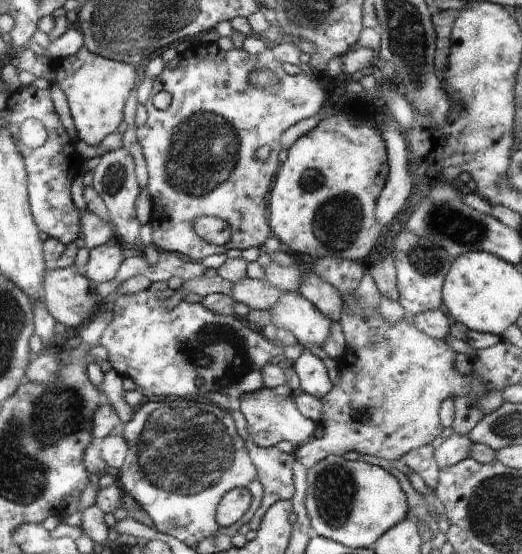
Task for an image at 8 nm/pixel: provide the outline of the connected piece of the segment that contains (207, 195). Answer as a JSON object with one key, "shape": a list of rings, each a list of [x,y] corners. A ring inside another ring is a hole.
{"shape":[[[214,38],[211,40],[208,39],[200,45],[187,48],[181,53],[177,53],[176,57],[165,64],[164,71],[158,77],[156,81],[153,81],[153,86],[151,90],[151,97],[146,101],[145,107],[147,109],[147,121],[144,122],[144,126],[140,127],[137,131],[137,137],[139,143],[142,145],[144,159],[146,160],[146,166],[148,170],[148,182],[146,190],[150,193],[150,199],[152,203],[152,215],[151,222],[152,224],[152,245],[156,247],[157,250],[180,253],[180,255],[186,255],[188,259],[192,259],[193,262],[199,262],[204,257],[209,255],[214,255],[217,253],[226,253],[228,247],[233,249],[236,254],[248,249],[248,247],[259,248],[266,243],[266,239],[270,237],[270,227],[268,227],[268,217],[266,217],[266,195],[270,191],[270,183],[272,183],[272,177],[278,169],[278,153],[280,153],[280,140],[282,135],[287,131],[288,128],[291,128],[294,123],[298,123],[301,119],[312,117],[320,111],[322,103],[324,103],[326,95],[324,95],[324,89],[322,85],[312,77],[311,75],[306,75],[304,73],[288,75],[284,69],[282,69],[282,63],[274,57],[272,53],[272,45],[267,44],[266,49],[259,54],[250,54],[246,50],[232,48],[228,51],[220,49],[216,44]],[[254,69],[270,69],[276,79],[278,79],[278,85],[272,87],[272,89],[256,89],[252,83],[250,83],[250,75]],[[160,91],[166,91],[170,93],[171,101],[170,105],[166,110],[157,109],[154,104],[152,104],[152,96],[156,95]],[[263,145],[270,147],[270,153],[268,159],[262,163],[256,159],[256,150]],[[200,216],[214,216],[218,219],[222,219],[230,226],[230,241],[224,245],[212,245],[208,244],[208,241],[204,241],[202,237],[198,237],[194,231],[192,231],[192,223],[194,219]]]}

